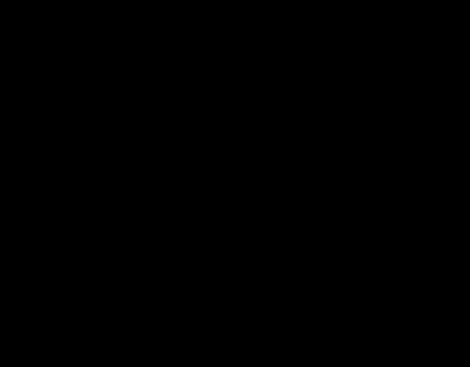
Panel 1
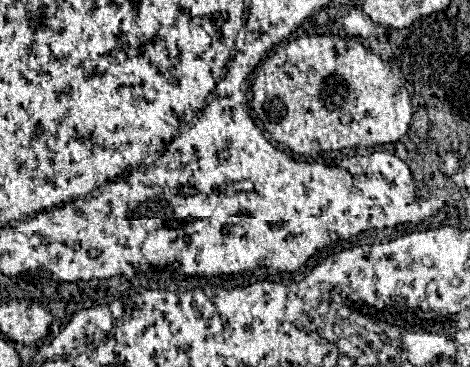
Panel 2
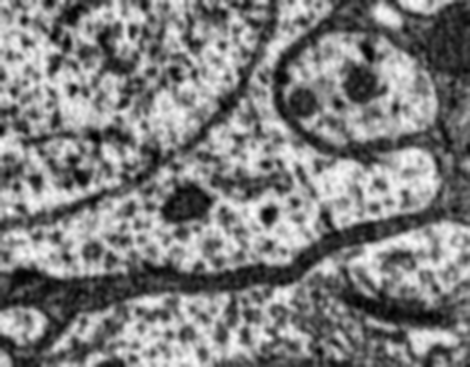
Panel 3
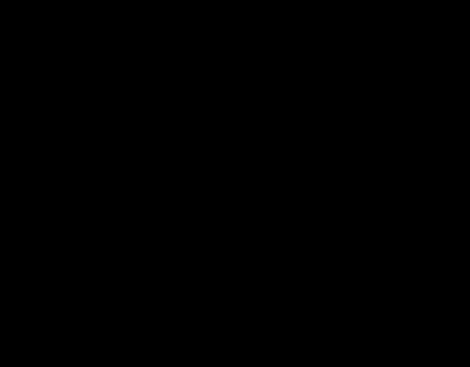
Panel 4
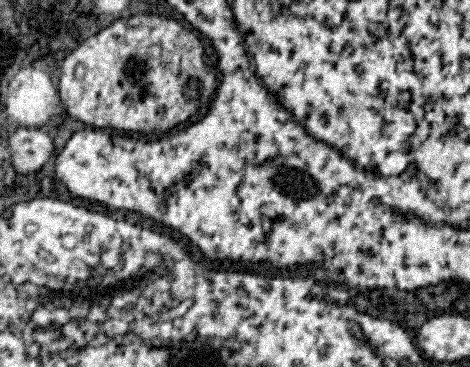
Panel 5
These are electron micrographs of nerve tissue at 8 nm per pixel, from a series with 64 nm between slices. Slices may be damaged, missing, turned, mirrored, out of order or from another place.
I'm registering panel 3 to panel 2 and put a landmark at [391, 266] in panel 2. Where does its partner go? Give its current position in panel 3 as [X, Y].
[387, 259]

